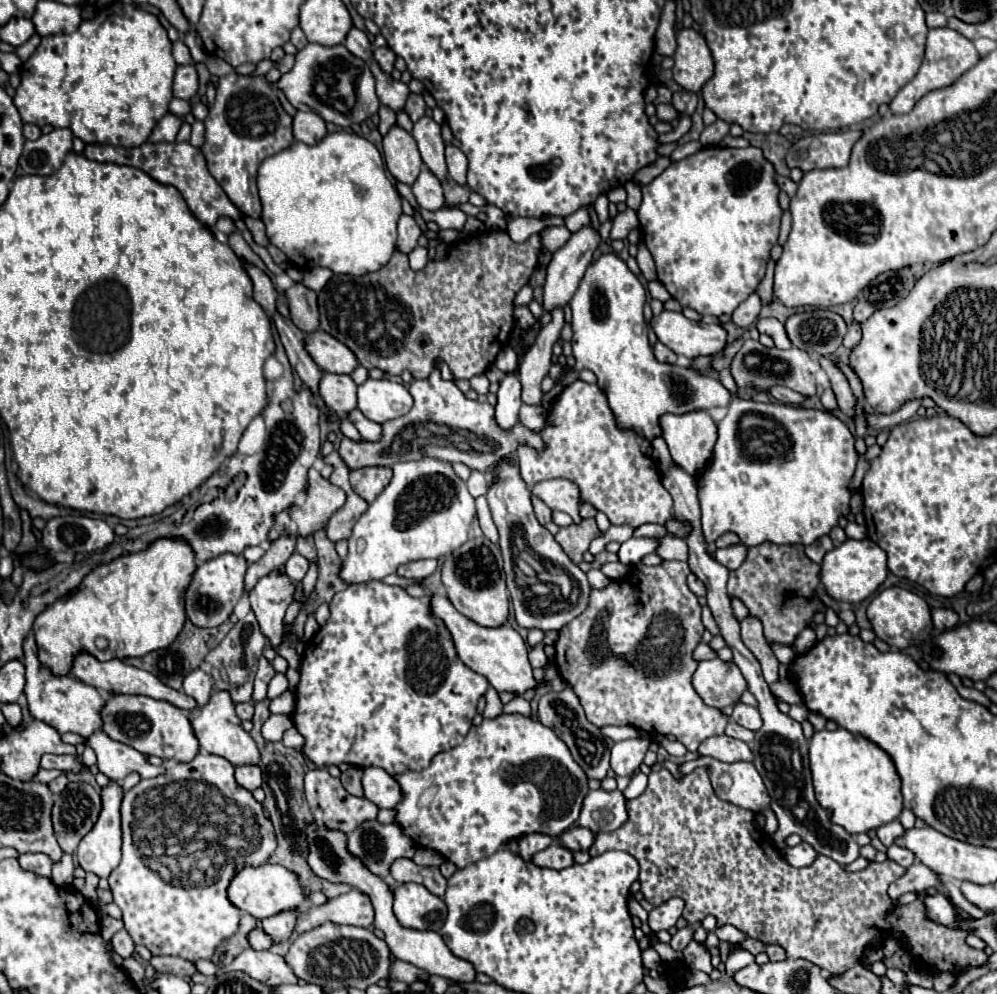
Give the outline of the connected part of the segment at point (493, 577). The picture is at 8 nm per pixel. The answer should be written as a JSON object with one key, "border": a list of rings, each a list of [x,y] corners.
{"border":[[[471,538],[453,550],[441,566],[441,578],[447,588],[451,604],[469,620],[485,626],[499,628],[509,618],[509,592],[505,574],[499,566],[499,546],[487,538]]]}

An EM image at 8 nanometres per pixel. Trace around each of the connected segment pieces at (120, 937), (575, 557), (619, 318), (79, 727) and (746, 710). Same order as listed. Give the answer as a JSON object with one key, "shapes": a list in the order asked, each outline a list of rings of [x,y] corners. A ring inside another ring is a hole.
{"shapes":[[[[119,930],[113,938],[111,938],[111,946],[113,946],[113,952],[119,954],[121,958],[129,958],[133,954],[133,940],[131,936],[127,934],[127,930]]],[[[587,518],[581,520],[579,524],[559,528],[555,540],[563,548],[563,552],[573,560],[573,564],[581,564],[583,554],[589,550],[591,540],[597,536],[603,536],[603,532],[597,528],[595,518]]],[[[605,254],[595,260],[587,268],[571,300],[571,346],[575,365],[559,382],[567,386],[578,379],[580,371],[591,370],[597,376],[599,388],[609,400],[609,408],[615,414],[617,426],[621,430],[631,430],[643,440],[651,442],[653,438],[661,436],[659,418],[665,412],[685,414],[715,406],[727,406],[731,394],[713,376],[703,376],[693,368],[659,362],[653,356],[653,348],[647,338],[647,324],[643,320],[643,304],[643,284],[617,254]]],[[[33,632],[23,642],[23,652],[25,652],[25,670],[27,670],[27,684],[25,684],[25,696],[29,702],[29,712],[33,718],[51,724],[57,728],[61,734],[65,732],[75,732],[83,738],[89,738],[97,730],[101,730],[101,708],[105,706],[103,696],[97,692],[97,688],[83,684],[71,676],[53,676],[47,668],[43,668],[37,660],[37,646]]],[[[737,702],[737,704],[733,706],[731,718],[733,718],[737,724],[741,724],[743,728],[747,728],[747,730],[757,732],[757,728],[761,728],[761,714],[759,714],[757,708],[753,708],[753,706],[745,706],[745,704]]]]}

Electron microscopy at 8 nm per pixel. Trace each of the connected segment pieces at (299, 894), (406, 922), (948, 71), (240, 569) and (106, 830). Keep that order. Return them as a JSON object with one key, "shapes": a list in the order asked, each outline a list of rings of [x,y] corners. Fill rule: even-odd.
{"shapes":[[[[263,864],[257,868],[245,866],[233,876],[233,880],[227,888],[229,902],[235,908],[239,908],[241,912],[247,912],[257,920],[265,920],[277,912],[297,908],[305,900],[305,894],[307,894],[307,890],[297,882],[297,876],[293,872],[289,872],[287,868],[275,866],[275,864]]],[[[421,884],[399,886],[395,890],[393,910],[403,926],[417,930],[439,932],[447,916],[447,904]]],[[[933,28],[929,30],[929,36],[927,36],[927,50],[925,50],[925,58],[923,58],[923,64],[919,68],[919,72],[915,74],[915,78],[911,82],[907,82],[899,92],[897,96],[891,100],[891,112],[893,114],[907,114],[913,110],[915,102],[933,92],[933,90],[939,90],[939,88],[947,88],[951,86],[961,74],[965,74],[971,66],[975,66],[979,62],[979,52],[977,48],[973,46],[973,42],[965,36],[961,36],[959,32],[951,30],[951,28]]],[[[217,556],[213,560],[207,560],[205,564],[197,566],[191,584],[185,592],[185,612],[187,618],[197,624],[199,628],[215,628],[229,620],[235,604],[241,600],[245,594],[245,578],[247,572],[247,560],[243,556]]],[[[109,782],[101,790],[101,798],[103,798],[103,810],[101,810],[99,820],[93,826],[93,830],[81,840],[81,844],[77,848],[77,860],[85,872],[93,872],[99,878],[109,878],[111,872],[121,862],[121,818],[119,818],[119,804],[123,798],[121,786],[117,782]]]]}

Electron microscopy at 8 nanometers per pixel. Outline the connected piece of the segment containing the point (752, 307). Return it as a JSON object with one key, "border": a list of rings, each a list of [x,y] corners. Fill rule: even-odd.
{"border":[[[751,294],[745,302],[739,304],[739,308],[733,312],[733,320],[737,320],[737,326],[741,328],[747,328],[751,326],[753,322],[757,322],[757,316],[759,316],[759,310],[761,310],[761,298],[759,294]]]}

